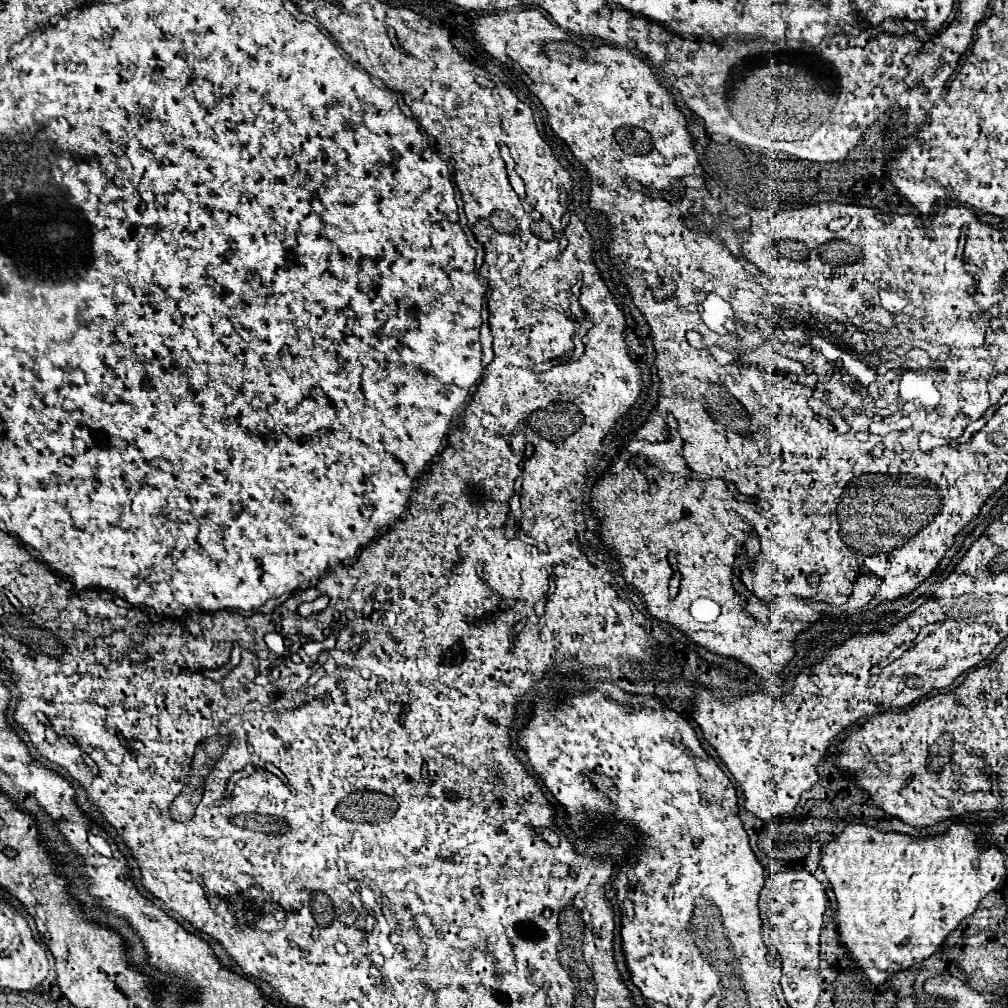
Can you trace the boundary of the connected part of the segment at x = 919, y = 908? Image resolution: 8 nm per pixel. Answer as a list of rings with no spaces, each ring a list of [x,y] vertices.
[[[850,824],[826,846],[822,858],[824,874],[836,894],[836,930],[840,944],[848,950],[856,968],[860,968],[872,986],[882,986],[900,970],[930,958],[958,924],[970,916],[980,900],[992,892],[1004,878],[1004,854],[988,848],[980,838],[982,826],[952,824],[944,836],[912,838],[906,834],[882,834],[864,824]]]

